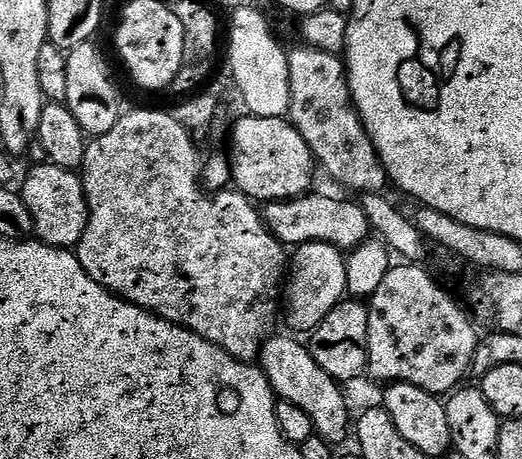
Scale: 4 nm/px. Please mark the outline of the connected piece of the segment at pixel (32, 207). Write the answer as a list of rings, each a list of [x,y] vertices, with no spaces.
[[[43,161],[27,175],[21,186],[21,194],[29,213],[33,217],[35,235],[50,247],[78,248],[87,224],[87,194],[83,191],[83,180],[74,170],[58,167]]]

